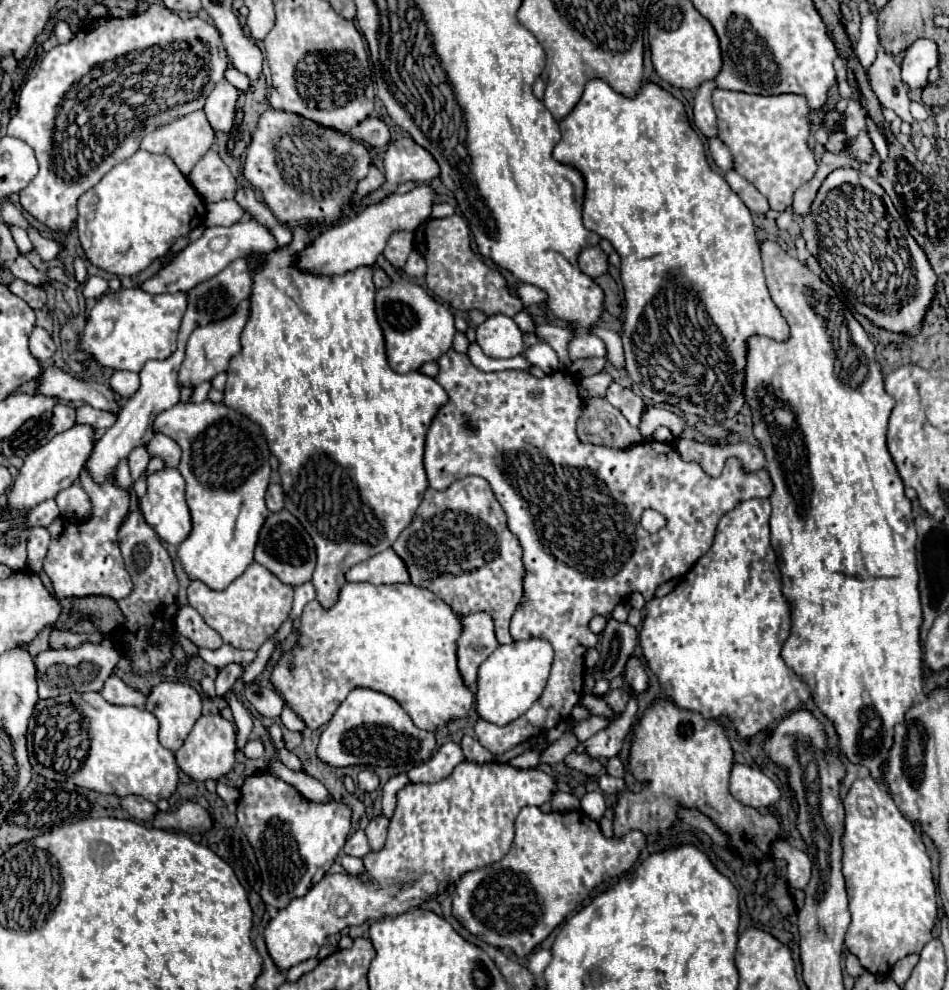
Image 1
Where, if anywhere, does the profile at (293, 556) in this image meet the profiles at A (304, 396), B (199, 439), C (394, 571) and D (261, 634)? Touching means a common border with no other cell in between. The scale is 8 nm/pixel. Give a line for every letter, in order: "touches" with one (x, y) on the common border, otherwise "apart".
A: touches (310, 538)
B: touches (258, 535)
C: apart
D: touches (273, 574)

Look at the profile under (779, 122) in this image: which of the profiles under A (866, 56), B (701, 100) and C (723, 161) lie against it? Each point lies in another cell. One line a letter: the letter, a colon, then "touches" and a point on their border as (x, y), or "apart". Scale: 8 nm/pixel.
A: apart
B: touches (714, 111)
C: touches (728, 150)

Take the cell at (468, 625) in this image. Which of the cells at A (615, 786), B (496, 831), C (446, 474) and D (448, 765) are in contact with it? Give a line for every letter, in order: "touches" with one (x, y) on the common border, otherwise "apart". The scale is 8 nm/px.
A: apart
B: apart
C: touches (481, 664)
D: apart

